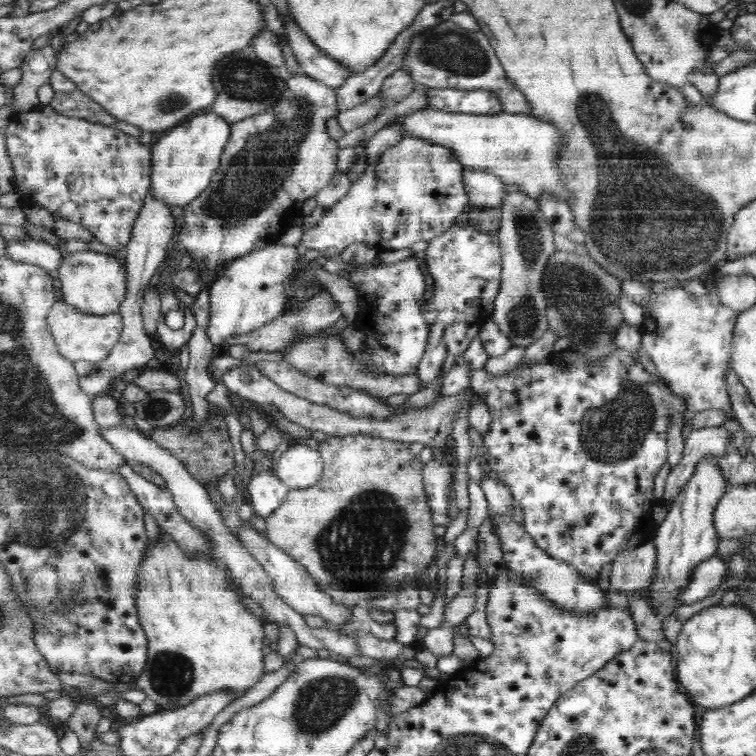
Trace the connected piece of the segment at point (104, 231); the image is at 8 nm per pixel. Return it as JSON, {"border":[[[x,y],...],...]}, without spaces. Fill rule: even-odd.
{"border":[[[38,105],[24,114],[18,114],[18,120],[10,122],[10,126],[6,128],[6,149],[8,150],[8,157],[13,165],[13,180],[22,180],[22,190],[40,190],[38,194],[38,202],[48,206],[50,210],[58,210],[60,214],[64,214],[64,220],[72,220],[76,224],[84,224],[95,238],[102,244],[110,246],[116,250],[125,251],[125,246],[131,237],[131,230],[139,216],[140,210],[144,205],[145,199],[151,188],[150,176],[152,174],[152,150],[151,146],[144,146],[138,139],[128,136],[118,130],[116,127],[107,127],[102,124],[93,123],[81,118],[69,117],[65,114],[56,112],[50,105]]]}

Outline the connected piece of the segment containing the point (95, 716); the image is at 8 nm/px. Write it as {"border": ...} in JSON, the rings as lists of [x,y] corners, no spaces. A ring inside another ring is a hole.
{"border":[[[96,702],[91,705],[77,705],[74,714],[68,720],[69,730],[78,735],[81,742],[82,755],[88,752],[91,742],[96,738],[95,730],[101,715],[101,706]]]}

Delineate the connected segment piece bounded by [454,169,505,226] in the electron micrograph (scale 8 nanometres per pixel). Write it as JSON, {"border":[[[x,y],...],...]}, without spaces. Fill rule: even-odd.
{"border":[[[466,169],[463,180],[469,197],[469,206],[456,218],[455,226],[466,226],[469,223],[470,208],[497,208],[505,200],[505,183],[496,174],[479,169]]]}

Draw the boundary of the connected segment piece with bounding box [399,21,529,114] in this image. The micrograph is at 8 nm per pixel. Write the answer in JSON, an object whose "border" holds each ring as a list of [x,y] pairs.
{"border":[[[446,21],[421,30],[408,43],[399,68],[409,70],[416,84],[424,84],[430,89],[484,89],[500,98],[500,106],[504,112],[529,113],[524,94],[507,78],[505,68],[496,56],[489,38],[480,29],[466,30],[452,21]]]}

